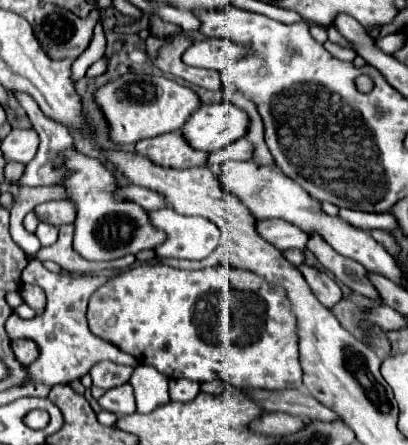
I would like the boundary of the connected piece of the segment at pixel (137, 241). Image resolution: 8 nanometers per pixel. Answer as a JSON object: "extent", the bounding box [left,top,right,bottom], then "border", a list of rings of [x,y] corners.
{"extent":[62,150,164,260],"border":[[[70,150],[64,154],[64,164],[74,174],[66,178],[62,184],[68,190],[68,200],[76,204],[76,232],[74,232],[74,250],[82,254],[86,260],[114,260],[126,254],[138,254],[144,248],[154,248],[164,242],[164,232],[156,230],[146,210],[134,202],[114,200],[112,192],[118,186],[112,170],[108,170],[98,158],[88,158],[78,150]]]}

